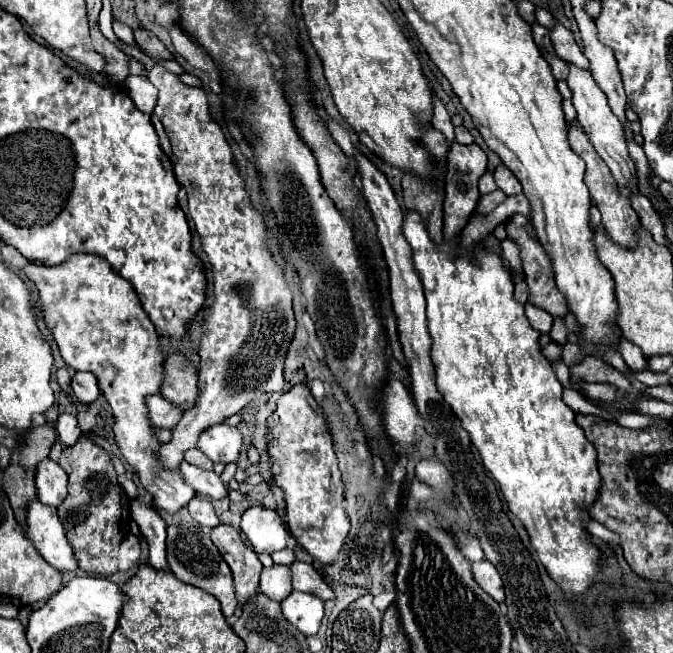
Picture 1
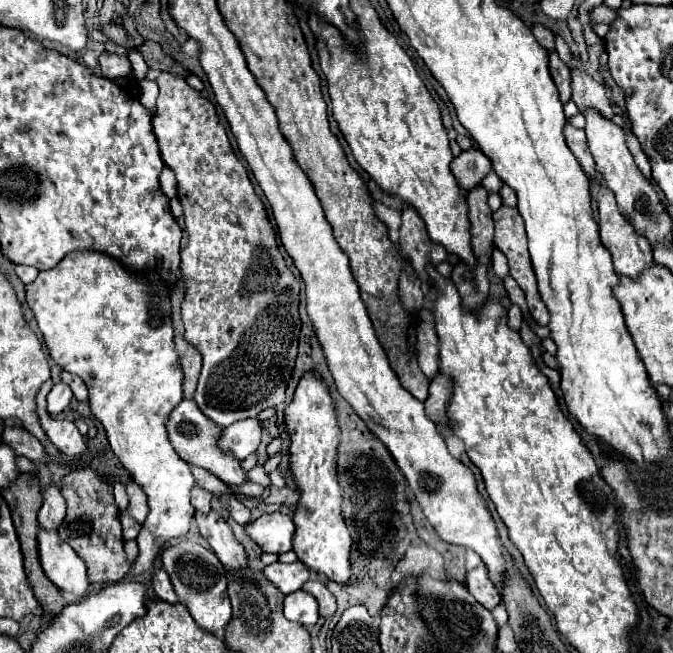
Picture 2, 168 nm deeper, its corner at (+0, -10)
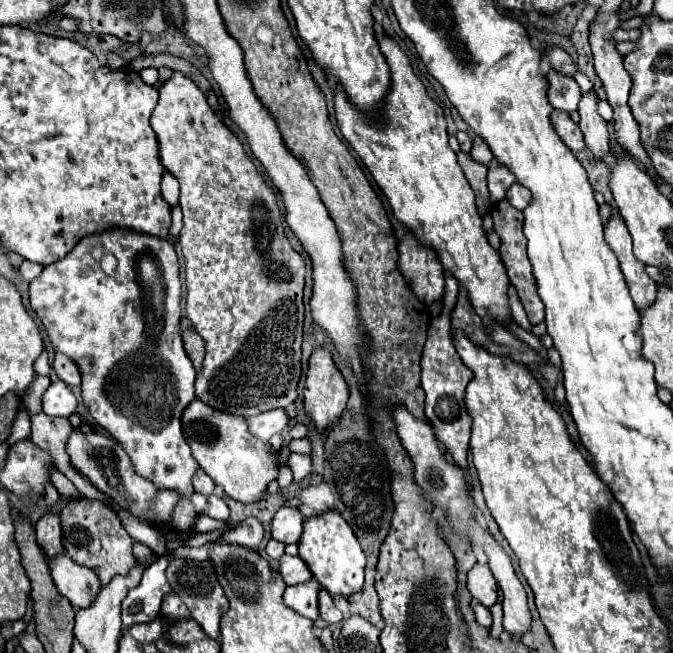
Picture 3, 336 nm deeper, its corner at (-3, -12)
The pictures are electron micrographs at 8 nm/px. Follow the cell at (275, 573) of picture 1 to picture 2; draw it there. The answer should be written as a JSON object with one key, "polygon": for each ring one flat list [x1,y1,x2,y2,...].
{"polygon":[[293,562,293,564,269,564,265,566,263,574,267,576,267,580,271,584,275,584,279,588,279,592,283,592,285,596,291,592,297,592,307,580,309,580,309,570,305,564,301,562]]}

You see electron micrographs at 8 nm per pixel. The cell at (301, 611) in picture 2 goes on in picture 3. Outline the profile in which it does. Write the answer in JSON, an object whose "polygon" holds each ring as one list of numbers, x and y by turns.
{"polygon":[[308,580,306,584,288,586,284,592,284,602,288,608,294,608,298,614,316,620,318,618,318,592,320,584,318,580]]}

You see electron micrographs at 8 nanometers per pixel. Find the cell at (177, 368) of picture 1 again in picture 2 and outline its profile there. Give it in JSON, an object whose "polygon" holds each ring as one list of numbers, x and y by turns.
{"polygon":[[175,338,175,350,179,354,179,362,183,368,183,398,191,400,195,396,195,386,199,380,199,370,201,370,201,356,199,352,187,344,185,338]]}

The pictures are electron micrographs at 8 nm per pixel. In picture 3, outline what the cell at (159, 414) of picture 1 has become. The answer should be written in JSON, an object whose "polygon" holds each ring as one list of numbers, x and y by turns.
{"polygon":[[194,400,184,410,182,432,192,448,192,456,196,458,196,462,220,486,220,490,224,490,226,496,244,504,264,500,268,484,278,478,280,452,270,450,266,440,258,440,258,436,254,438,244,416,230,416,226,412,210,408,202,400]]}

